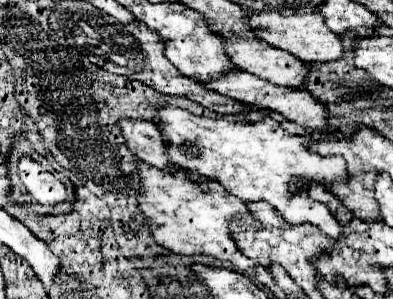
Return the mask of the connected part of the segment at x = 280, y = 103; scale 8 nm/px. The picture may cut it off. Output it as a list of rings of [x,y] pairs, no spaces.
[[[229,70],[223,78],[219,80],[211,80],[211,82],[201,82],[203,88],[213,90],[217,94],[223,94],[227,98],[233,98],[241,104],[249,104],[249,106],[259,106],[259,108],[267,108],[273,112],[279,112],[281,116],[285,116],[285,120],[301,124],[305,128],[323,128],[327,124],[327,106],[323,106],[321,102],[317,102],[307,90],[303,88],[287,88],[287,86],[277,86],[271,84],[263,78],[255,78],[253,74],[247,74],[243,70]]]

